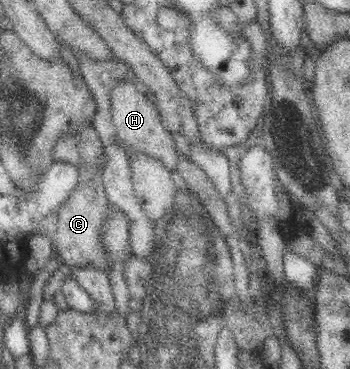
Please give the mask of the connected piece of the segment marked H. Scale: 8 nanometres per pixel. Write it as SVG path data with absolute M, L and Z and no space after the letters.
M120 82L111 93L111 121L116 139L123 145L128 161L136 154L152 157L161 161L169 170L176 167L176 150L174 150L173 134L162 124L159 112L148 102L138 83Z

